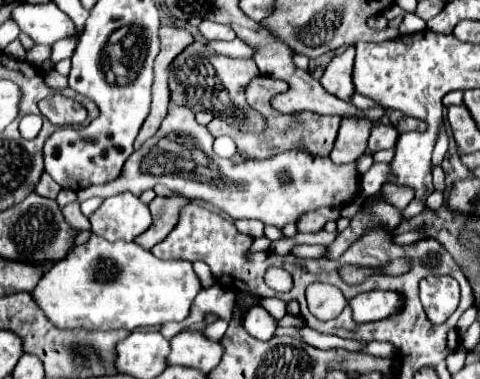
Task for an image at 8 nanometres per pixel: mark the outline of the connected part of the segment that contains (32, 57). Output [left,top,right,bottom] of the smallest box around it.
[27,45,51,67]

